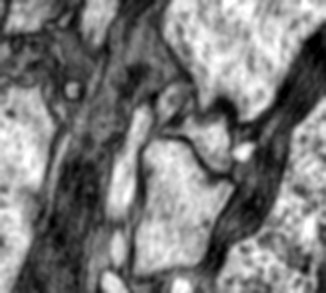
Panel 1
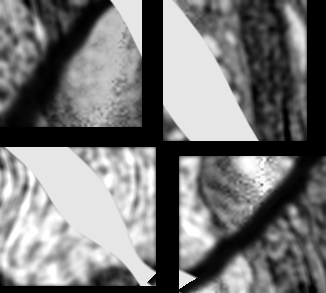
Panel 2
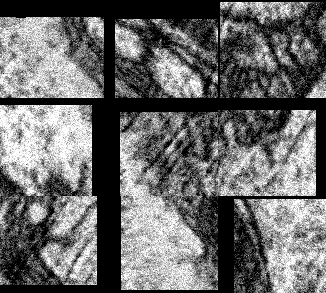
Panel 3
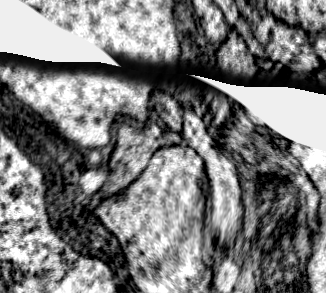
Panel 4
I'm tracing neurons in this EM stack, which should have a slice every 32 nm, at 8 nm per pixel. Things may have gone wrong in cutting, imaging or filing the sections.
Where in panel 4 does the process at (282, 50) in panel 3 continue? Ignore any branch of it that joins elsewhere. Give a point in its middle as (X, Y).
(325, 47)

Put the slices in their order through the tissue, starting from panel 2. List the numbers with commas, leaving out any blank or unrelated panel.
2, 4, 1, 3

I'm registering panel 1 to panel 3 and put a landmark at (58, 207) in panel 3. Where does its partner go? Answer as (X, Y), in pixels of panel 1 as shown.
(223, 145)

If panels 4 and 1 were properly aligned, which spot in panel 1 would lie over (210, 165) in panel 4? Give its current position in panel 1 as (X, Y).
(135, 157)

